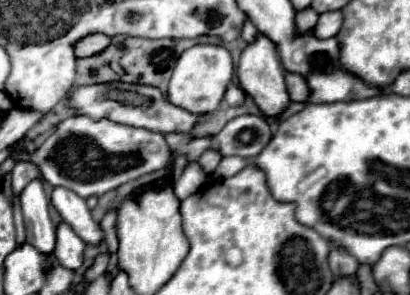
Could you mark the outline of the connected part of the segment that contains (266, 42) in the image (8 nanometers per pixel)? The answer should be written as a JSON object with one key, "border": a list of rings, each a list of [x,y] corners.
{"border":[[[258,33],[256,39],[242,49],[238,65],[240,65],[238,83],[242,83],[242,89],[256,101],[256,105],[260,107],[260,111],[264,115],[278,117],[290,105],[290,99],[288,99],[286,83],[284,83],[284,71],[282,71],[282,65],[278,61],[276,45],[266,35]]]}

